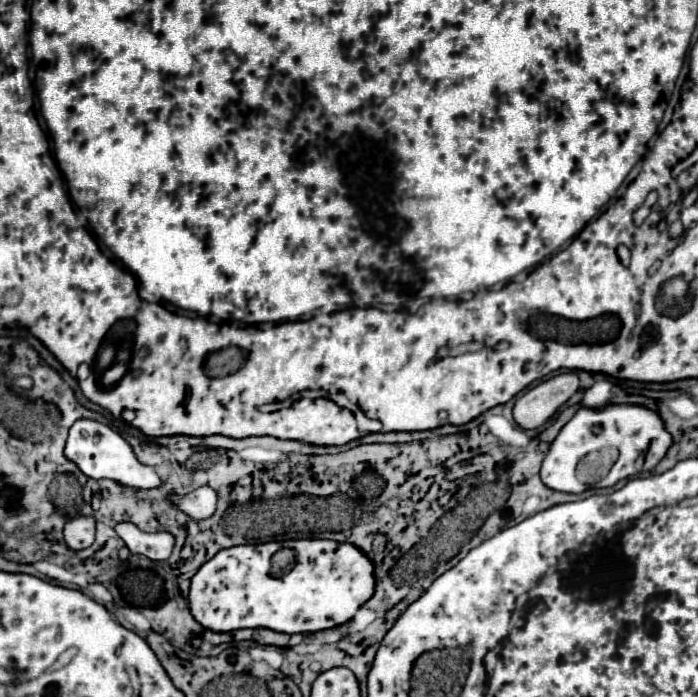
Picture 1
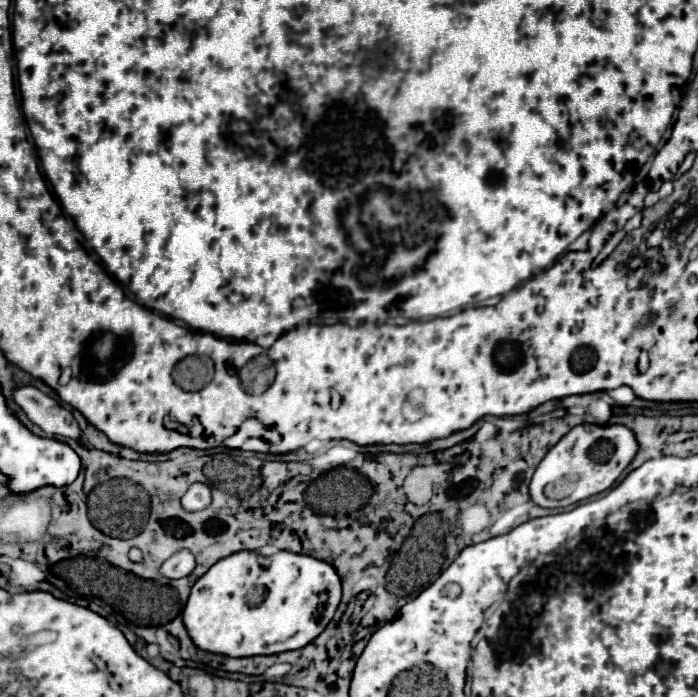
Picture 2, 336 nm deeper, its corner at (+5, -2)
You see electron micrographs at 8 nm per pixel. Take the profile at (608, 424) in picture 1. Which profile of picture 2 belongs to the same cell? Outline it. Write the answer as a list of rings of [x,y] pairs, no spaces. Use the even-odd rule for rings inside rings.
[[[621,424],[573,426],[541,460],[529,484],[531,500],[543,508],[565,508],[609,490],[639,450],[635,434]]]

